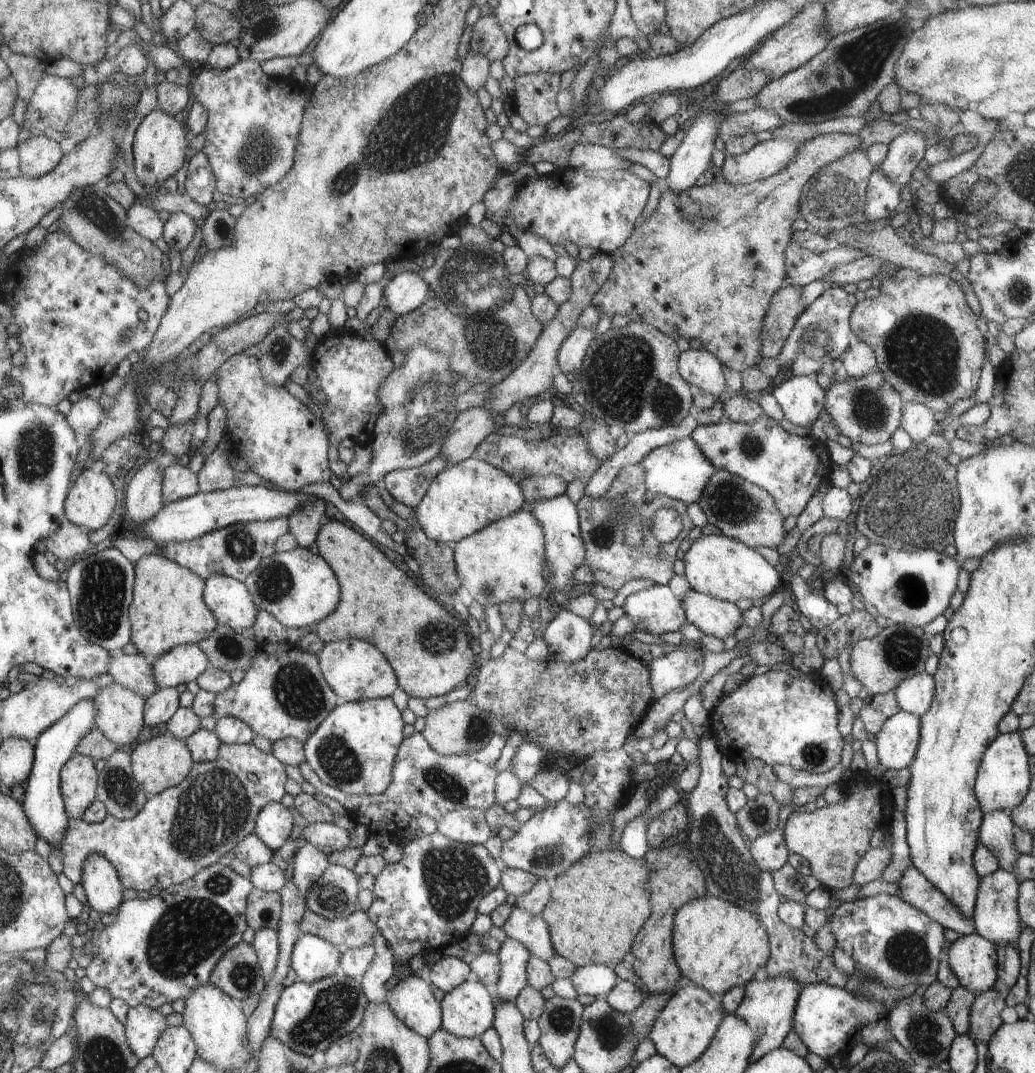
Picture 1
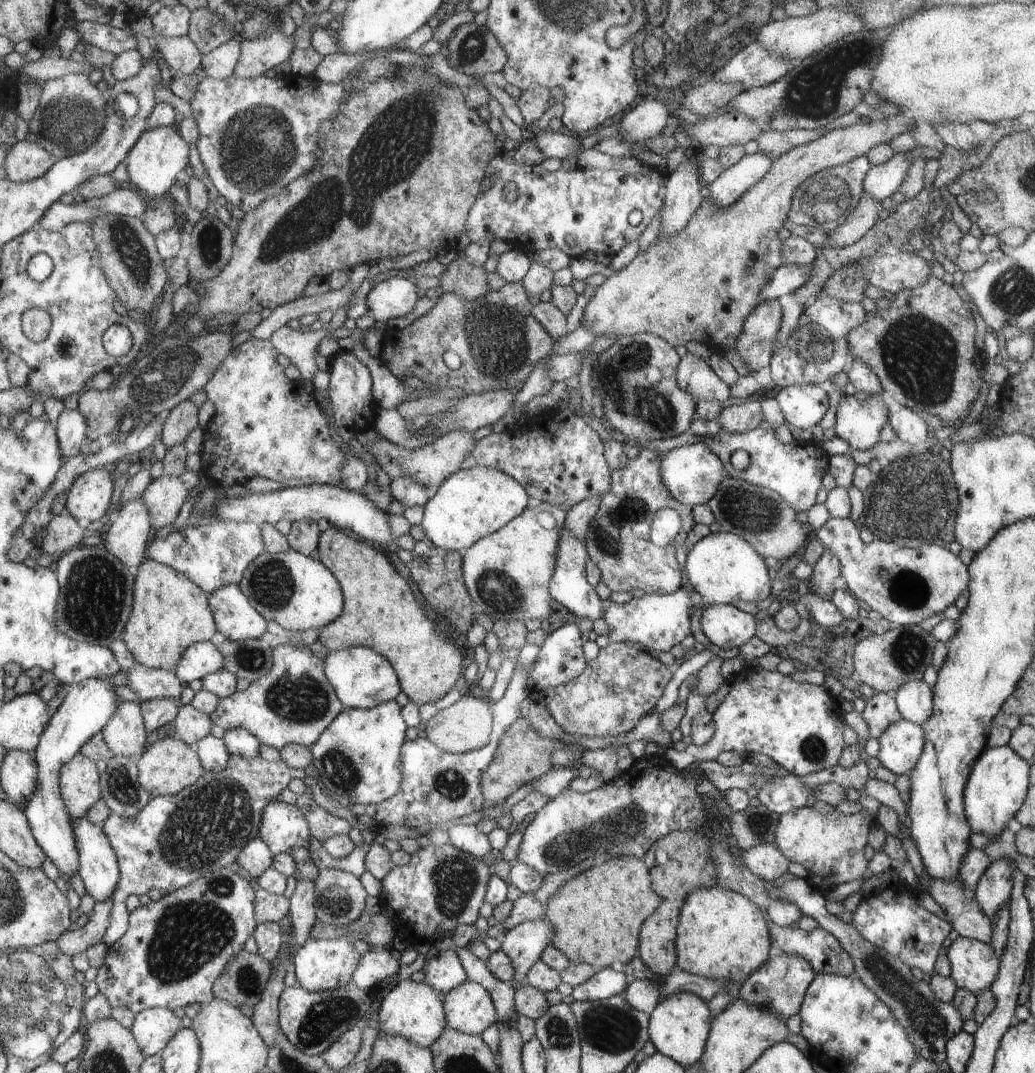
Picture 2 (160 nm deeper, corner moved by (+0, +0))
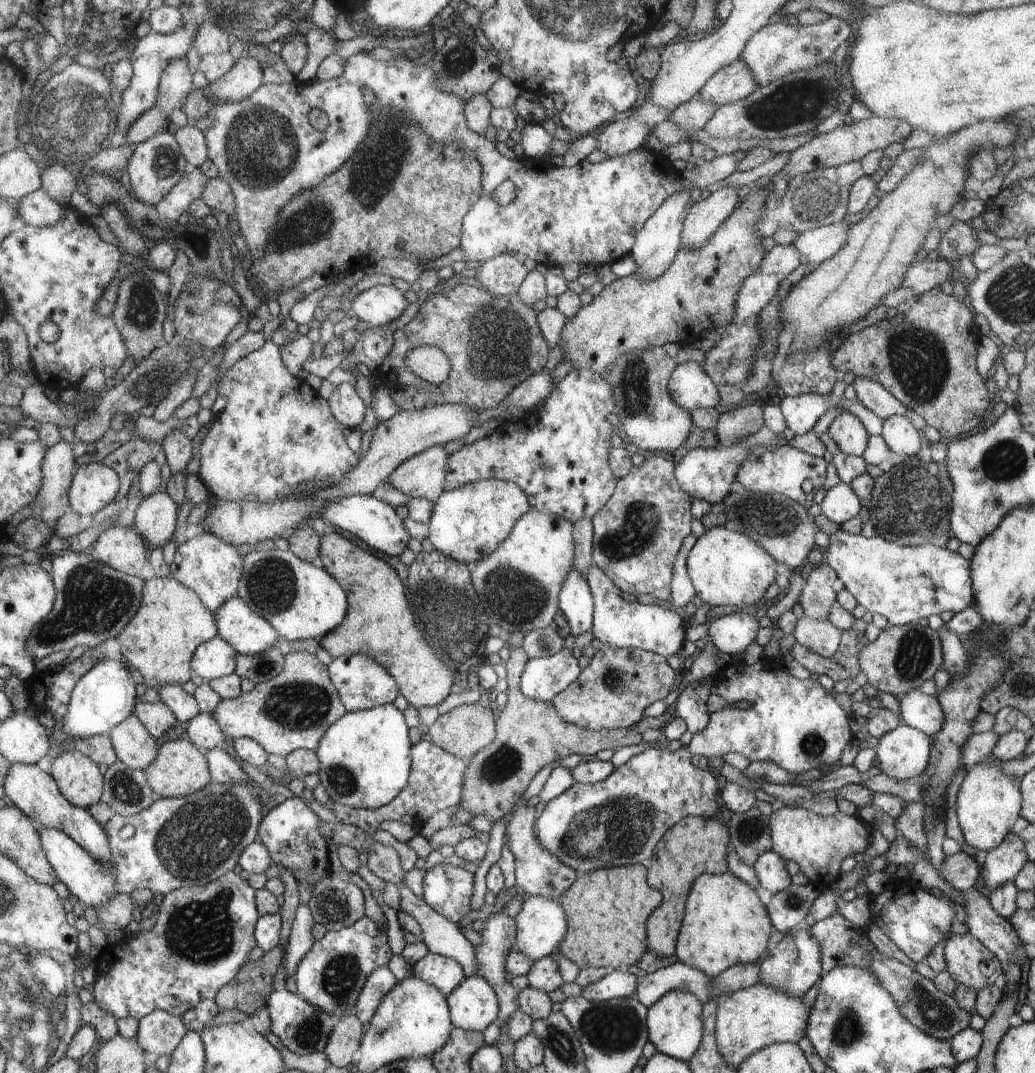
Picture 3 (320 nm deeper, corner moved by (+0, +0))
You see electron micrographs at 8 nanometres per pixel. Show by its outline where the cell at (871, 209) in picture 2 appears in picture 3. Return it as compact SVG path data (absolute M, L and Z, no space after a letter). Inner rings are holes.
M840 221L799 233L793 247L799 252L800 262L803 265L818 266L826 259L832 258L845 243L851 226L852 224L846 225Z

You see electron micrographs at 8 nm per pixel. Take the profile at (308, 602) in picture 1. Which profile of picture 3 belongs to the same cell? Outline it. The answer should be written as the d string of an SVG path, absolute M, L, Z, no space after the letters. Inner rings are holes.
M286 550L254 551L243 556L243 578L237 596L263 616L289 642L326 637L343 624L347 596L338 581L323 568L316 568Z

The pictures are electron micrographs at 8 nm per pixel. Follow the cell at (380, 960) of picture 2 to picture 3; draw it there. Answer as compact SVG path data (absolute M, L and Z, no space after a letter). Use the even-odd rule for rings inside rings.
M388 967L377 968L368 977L355 1004L355 1015L360 1019L360 1022L368 1024L369 1020L374 1016L382 997L396 983L396 977Z

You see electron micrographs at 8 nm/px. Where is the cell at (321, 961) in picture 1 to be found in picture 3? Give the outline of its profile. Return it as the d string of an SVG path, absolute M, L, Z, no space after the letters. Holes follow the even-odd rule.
M364 915L354 924L337 931L326 931L320 940L314 941L293 976L297 995L329 1015L342 1015L355 1006L368 977L377 968L388 967L391 958L387 920L380 926L378 920Z

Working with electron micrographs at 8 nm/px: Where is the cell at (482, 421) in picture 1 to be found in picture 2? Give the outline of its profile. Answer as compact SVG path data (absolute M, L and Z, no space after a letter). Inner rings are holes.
M454 430L448 432L442 437L435 438L431 443L420 444L415 449L407 449L399 447L397 444L390 442L380 436L376 439L372 448L368 452L372 452L379 468L381 468L393 481L398 477L410 477L412 481L434 488L440 487L444 480L447 480L460 469L460 464L464 462L468 454L472 452L476 444L474 432L470 430Z

